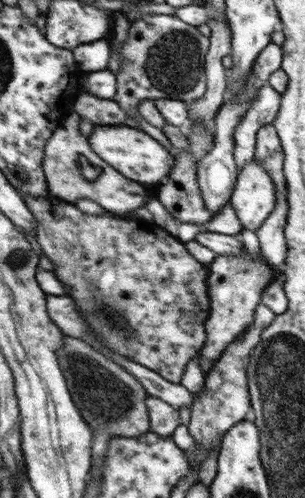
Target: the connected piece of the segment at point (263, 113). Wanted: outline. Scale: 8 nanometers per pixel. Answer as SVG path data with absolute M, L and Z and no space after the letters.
M266 83L252 97L250 108L239 120L234 131L235 153L238 169L254 159L256 135L260 127L272 123L280 108L281 94Z

